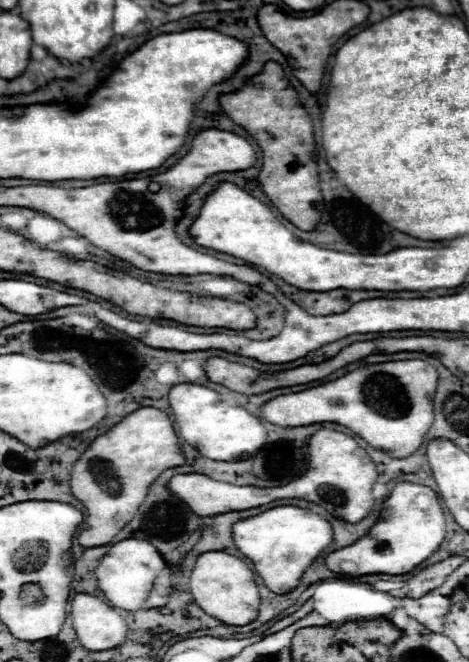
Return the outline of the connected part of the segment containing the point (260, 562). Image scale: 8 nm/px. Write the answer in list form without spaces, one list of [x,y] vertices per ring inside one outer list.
[[[280,505],[240,519],[232,527],[232,537],[236,549],[258,567],[258,575],[266,587],[274,593],[288,593],[298,585],[306,567],[332,543],[332,525],[310,509]]]

